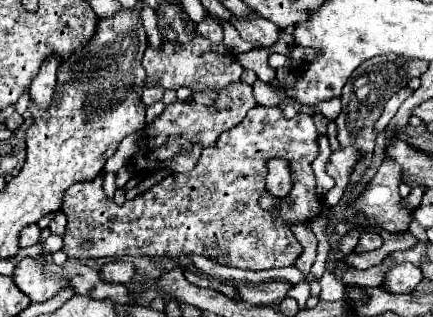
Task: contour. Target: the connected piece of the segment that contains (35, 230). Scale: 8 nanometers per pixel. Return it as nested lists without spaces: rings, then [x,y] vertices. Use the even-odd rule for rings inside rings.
[[[26,226],[22,232],[20,232],[20,246],[26,248],[26,246],[32,246],[40,240],[40,228],[38,226]]]

